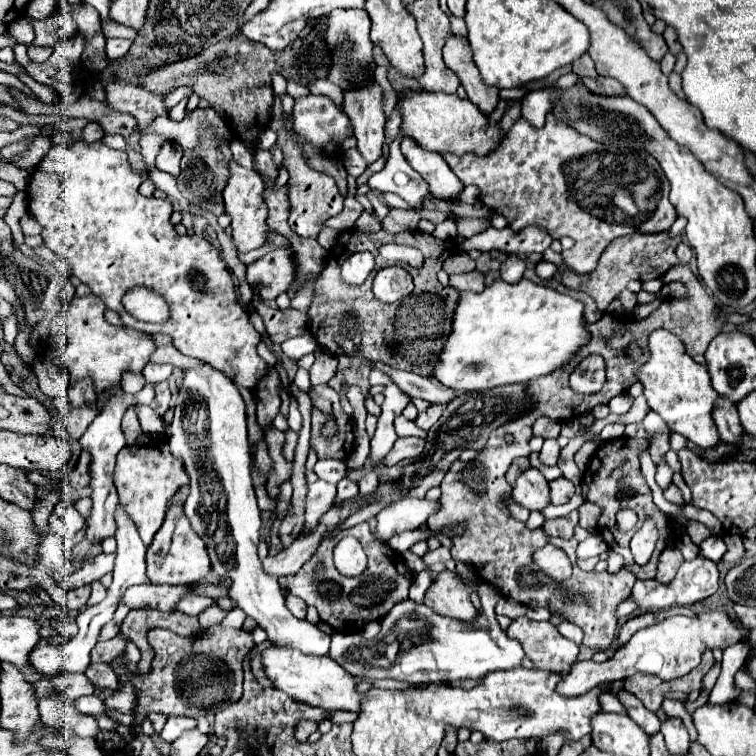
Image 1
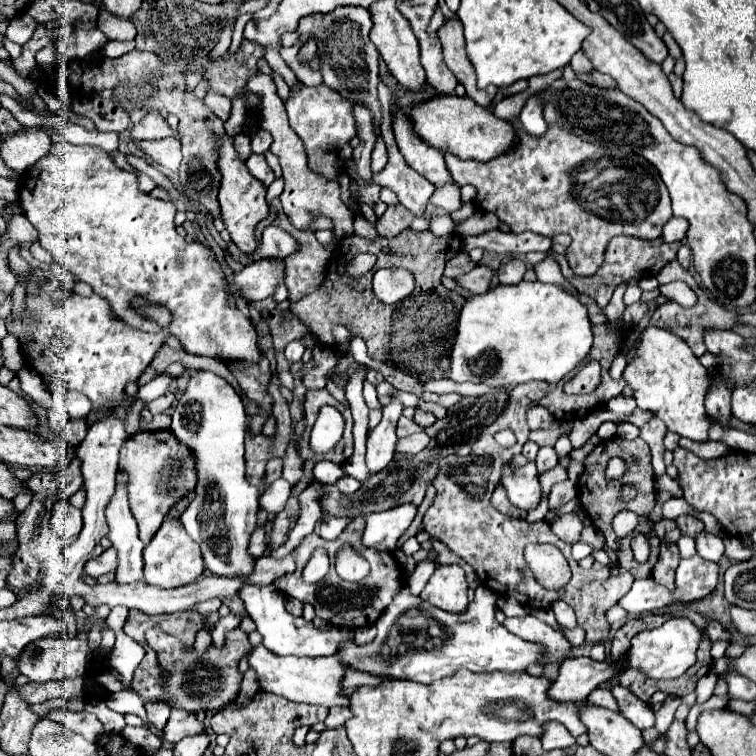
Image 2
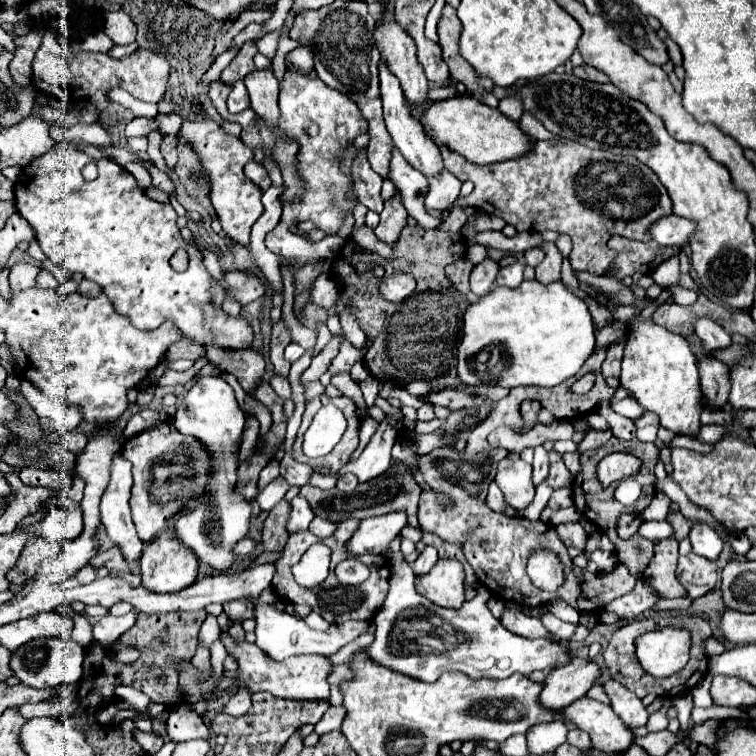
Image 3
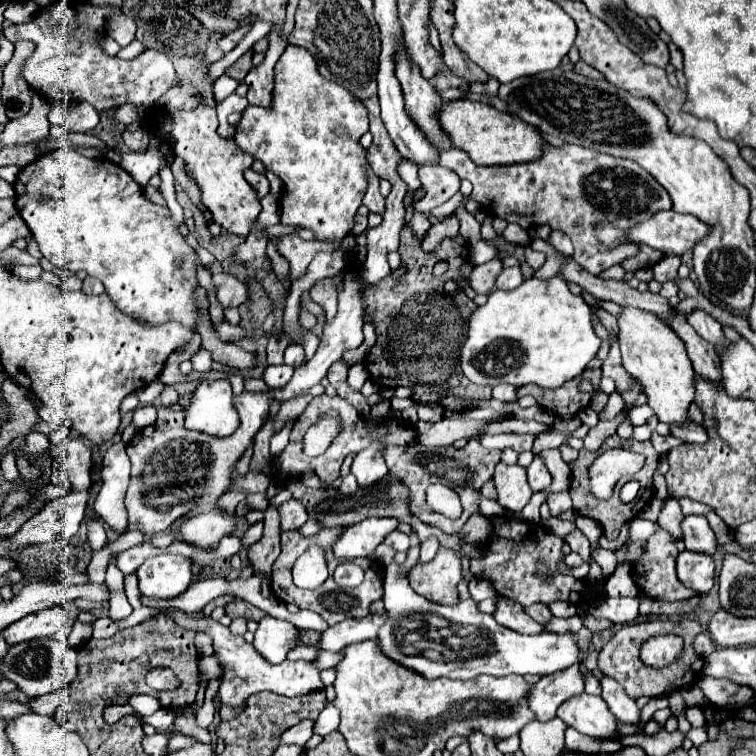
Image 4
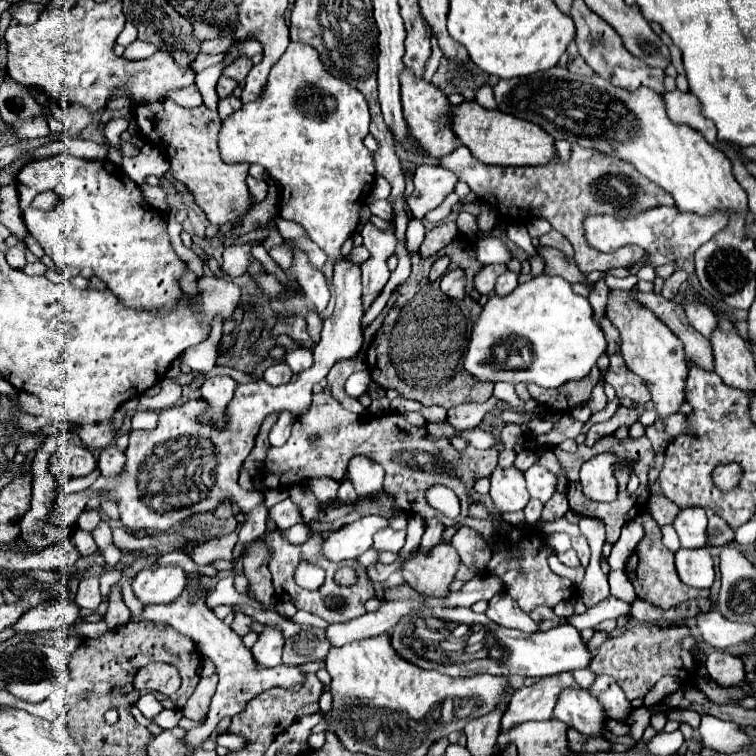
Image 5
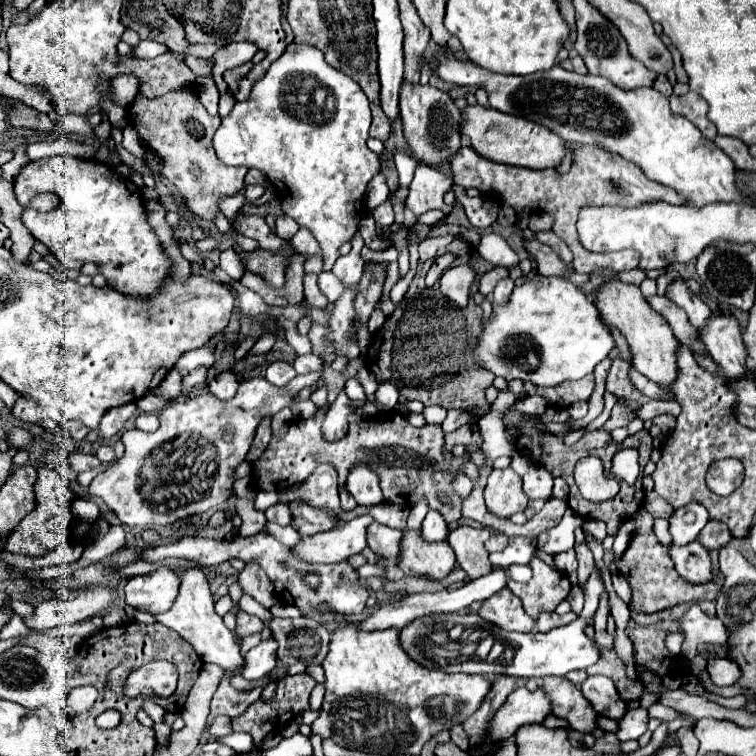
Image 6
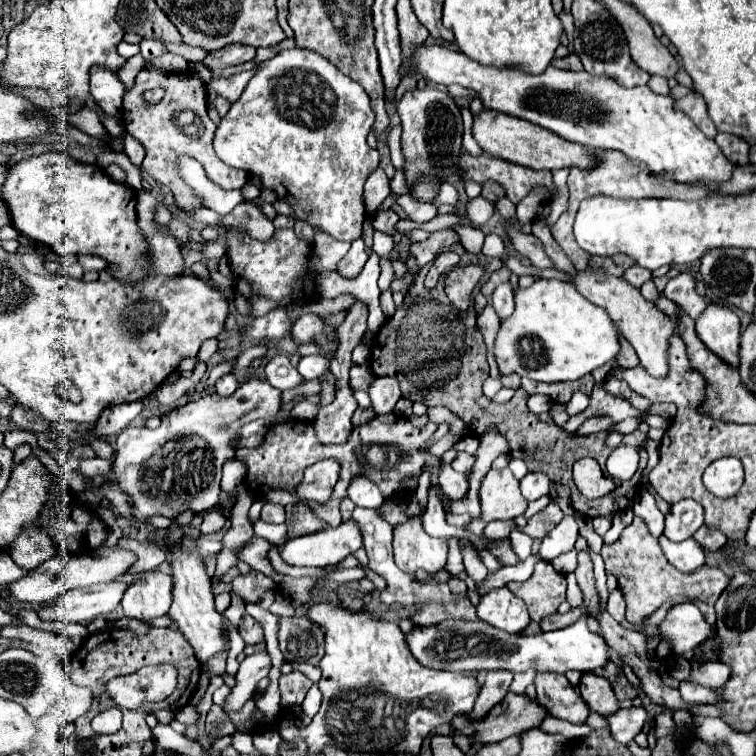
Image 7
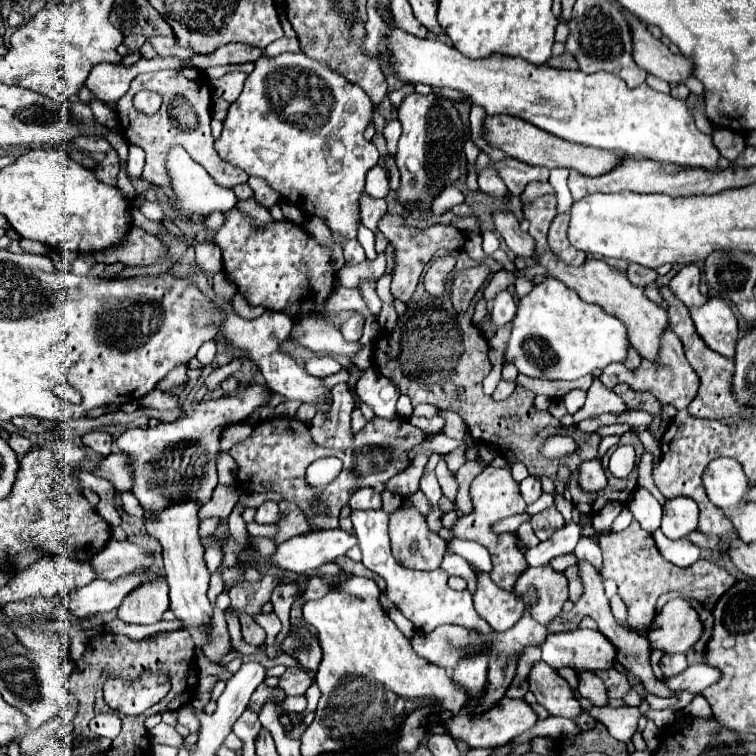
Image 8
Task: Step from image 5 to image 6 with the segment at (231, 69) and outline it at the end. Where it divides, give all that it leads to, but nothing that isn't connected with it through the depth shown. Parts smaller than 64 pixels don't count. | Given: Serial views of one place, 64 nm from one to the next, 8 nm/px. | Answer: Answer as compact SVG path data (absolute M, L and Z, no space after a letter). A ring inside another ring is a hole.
M244 62L244 66L236 66L236 68L232 68L232 70L226 70L226 72L224 72L224 80L228 82L228 86L230 86L230 90L232 90L232 92L238 88L238 80L240 80L242 76L246 76L246 74L250 72L250 68L252 68L252 66L254 66L252 62Z

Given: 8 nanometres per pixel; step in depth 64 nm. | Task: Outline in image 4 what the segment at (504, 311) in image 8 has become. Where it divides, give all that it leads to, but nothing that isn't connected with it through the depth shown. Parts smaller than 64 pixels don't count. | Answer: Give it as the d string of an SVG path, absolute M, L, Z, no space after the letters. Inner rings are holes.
M514 266L514 268L504 268L502 274L498 276L496 280L496 288L500 290L512 290L512 288L518 288L522 284L522 272L520 272L520 266Z

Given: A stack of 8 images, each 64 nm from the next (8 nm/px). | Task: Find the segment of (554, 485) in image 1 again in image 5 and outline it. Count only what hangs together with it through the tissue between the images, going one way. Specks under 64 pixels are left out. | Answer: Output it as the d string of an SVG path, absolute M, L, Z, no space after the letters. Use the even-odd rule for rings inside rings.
M554 492L554 496L548 500L548 504L544 506L542 512L542 520L556 520L562 518L566 512L570 510L568 506L568 498L564 492Z

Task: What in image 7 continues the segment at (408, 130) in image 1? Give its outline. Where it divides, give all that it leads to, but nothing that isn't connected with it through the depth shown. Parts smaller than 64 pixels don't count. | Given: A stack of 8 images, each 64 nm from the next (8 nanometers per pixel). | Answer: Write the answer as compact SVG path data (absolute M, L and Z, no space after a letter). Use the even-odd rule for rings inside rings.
M482 110L478 116L474 116L472 136L482 148L482 152L494 158L502 158L502 160L532 168L532 170L556 170L556 168L566 168L566 166L578 166L586 170L586 168L596 166L596 160L588 154L584 146L568 142L560 138L558 134L544 130L542 126L536 126L522 118L512 118L508 114L496 114L492 110Z

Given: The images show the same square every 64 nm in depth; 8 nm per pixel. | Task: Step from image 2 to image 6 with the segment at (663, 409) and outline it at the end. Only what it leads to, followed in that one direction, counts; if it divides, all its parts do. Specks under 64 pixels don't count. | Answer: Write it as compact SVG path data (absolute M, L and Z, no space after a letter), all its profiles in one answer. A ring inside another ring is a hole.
M614 280L610 284L602 284L596 292L594 292L594 304L600 310L600 316L606 324L616 326L630 348L630 364L644 374L646 378L650 378L652 382L660 384L664 388L664 396L660 400L674 400L674 394L670 392L670 384L678 378L678 364L676 364L676 350L680 346L680 342L676 340L676 336L672 334L670 324L656 314L646 298L642 296L640 288L634 284L626 284L620 280Z

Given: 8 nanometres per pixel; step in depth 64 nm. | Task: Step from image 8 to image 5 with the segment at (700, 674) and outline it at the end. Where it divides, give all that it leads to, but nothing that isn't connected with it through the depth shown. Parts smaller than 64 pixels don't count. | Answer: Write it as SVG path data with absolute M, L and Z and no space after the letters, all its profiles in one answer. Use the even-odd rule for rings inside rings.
M714 650L708 658L708 672L710 678L720 686L738 686L746 680L746 668L742 656Z

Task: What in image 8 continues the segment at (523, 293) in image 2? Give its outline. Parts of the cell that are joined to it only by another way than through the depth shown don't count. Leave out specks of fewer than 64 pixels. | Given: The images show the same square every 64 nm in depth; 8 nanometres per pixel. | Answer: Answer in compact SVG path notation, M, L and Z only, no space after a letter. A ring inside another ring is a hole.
M548 276L540 284L518 298L518 312L512 320L512 334L506 342L504 360L516 364L518 372L530 378L544 378L544 380L576 380L584 374L592 374L596 368L606 368L612 362L624 362L628 350L628 336L622 322L606 314L600 306L588 304L574 290L564 286L564 282Z

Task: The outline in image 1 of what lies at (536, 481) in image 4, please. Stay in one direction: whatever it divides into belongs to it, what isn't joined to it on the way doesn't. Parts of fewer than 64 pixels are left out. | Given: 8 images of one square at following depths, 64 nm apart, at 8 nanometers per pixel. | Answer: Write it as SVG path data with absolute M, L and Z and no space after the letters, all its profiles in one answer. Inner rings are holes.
M544 440L544 446L540 450L540 460L548 466L556 466L558 462L558 456L560 456L560 446L556 440Z

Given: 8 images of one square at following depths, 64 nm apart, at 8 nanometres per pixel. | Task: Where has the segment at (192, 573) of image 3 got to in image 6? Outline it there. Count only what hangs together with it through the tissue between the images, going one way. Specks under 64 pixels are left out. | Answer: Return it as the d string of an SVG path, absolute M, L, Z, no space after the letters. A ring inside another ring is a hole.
M160 568L150 574L140 574L128 580L126 584L126 602L150 612L166 612L176 600L180 588L180 576L170 568Z

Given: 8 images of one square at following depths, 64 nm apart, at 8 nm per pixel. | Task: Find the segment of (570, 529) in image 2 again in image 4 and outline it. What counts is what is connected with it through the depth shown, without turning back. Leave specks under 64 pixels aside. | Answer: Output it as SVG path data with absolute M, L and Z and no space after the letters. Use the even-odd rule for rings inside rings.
M578 528L572 534L568 534L564 540L570 544L572 552L578 552L584 560L590 558L590 542L588 542L588 538Z

